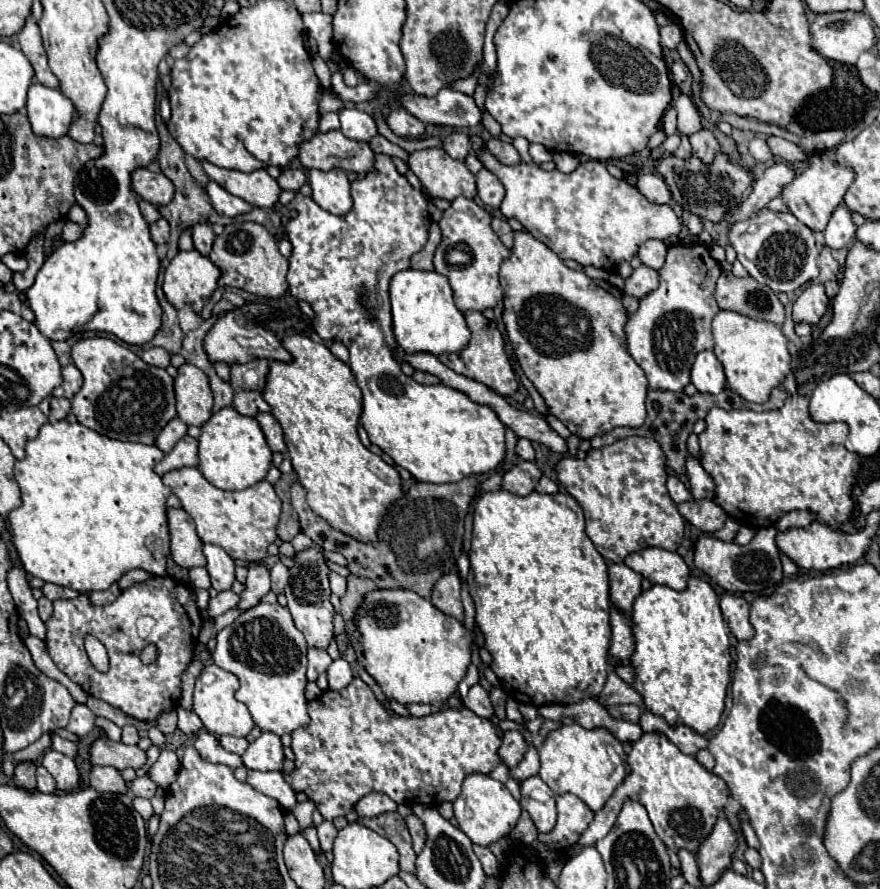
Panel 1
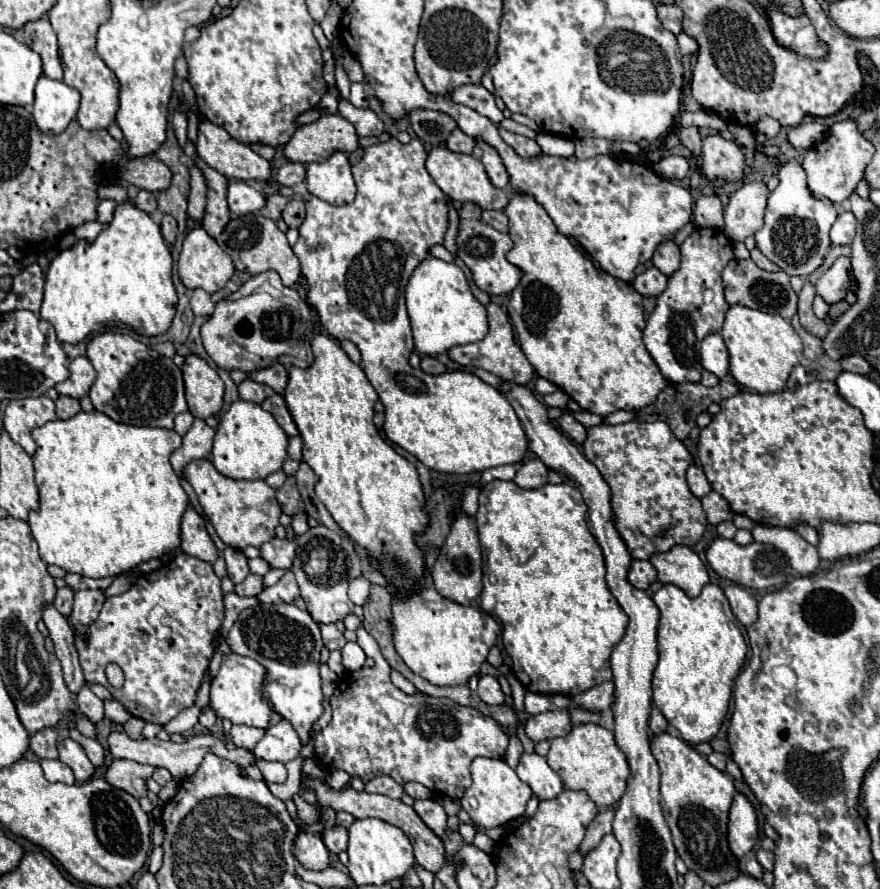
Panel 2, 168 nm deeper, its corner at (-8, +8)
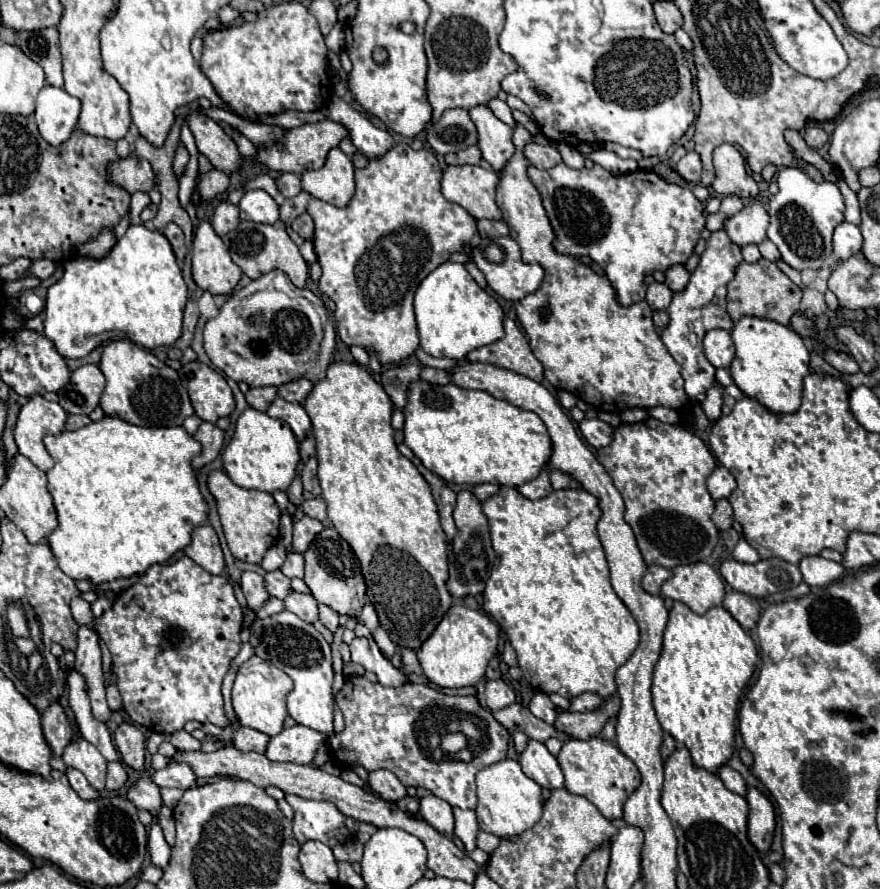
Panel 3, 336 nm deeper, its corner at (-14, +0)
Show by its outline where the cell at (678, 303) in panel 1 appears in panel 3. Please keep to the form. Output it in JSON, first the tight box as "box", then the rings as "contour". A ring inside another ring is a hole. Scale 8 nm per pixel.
{"box":[661,231,743,401],"contour":[[[715,231],[707,239],[707,247],[699,259],[699,265],[691,273],[687,287],[673,295],[667,309],[669,325],[661,333],[661,341],[681,367],[681,377],[685,381],[685,393],[693,401],[703,401],[705,393],[715,385],[715,367],[707,361],[703,353],[703,337],[711,329],[733,329],[733,321],[727,313],[727,283],[733,279],[737,265],[743,261],[741,247],[727,237],[725,231]],[[737,255],[737,261],[735,261]]]}

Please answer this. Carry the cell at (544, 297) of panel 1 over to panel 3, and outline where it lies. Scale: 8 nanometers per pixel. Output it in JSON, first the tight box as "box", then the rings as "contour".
{"box":[497,123,687,415],"contour":[[[521,123],[513,129],[513,143],[515,155],[505,165],[499,187],[497,187],[497,205],[503,213],[503,221],[509,225],[511,237],[521,247],[521,257],[527,263],[537,263],[545,269],[545,277],[541,287],[535,293],[525,295],[521,301],[515,303],[517,319],[527,333],[529,345],[533,355],[541,361],[545,369],[545,379],[555,387],[573,393],[575,397],[583,399],[585,403],[593,405],[597,411],[607,411],[621,415],[625,409],[651,409],[651,407],[681,407],[687,401],[687,393],[683,389],[683,379],[679,375],[679,365],[673,361],[669,351],[659,339],[655,325],[651,321],[651,307],[645,301],[635,305],[619,305],[617,293],[607,277],[597,275],[589,265],[579,263],[577,257],[563,255],[555,251],[553,241],[553,227],[545,215],[541,195],[533,187],[527,177],[529,161],[523,155],[523,147],[531,142],[535,135],[529,133]]]}

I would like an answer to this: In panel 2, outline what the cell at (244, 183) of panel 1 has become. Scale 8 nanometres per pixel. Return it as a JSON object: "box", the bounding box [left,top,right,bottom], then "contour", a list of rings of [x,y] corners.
{"box":[197,119,271,181],"contour":[[[199,119],[199,129],[197,129],[197,153],[199,157],[215,171],[223,173],[227,179],[241,179],[241,181],[267,181],[271,167],[269,161],[259,157],[257,153],[253,153],[253,149],[245,143],[239,143],[237,139],[233,139],[223,127],[207,121],[207,119]]]}

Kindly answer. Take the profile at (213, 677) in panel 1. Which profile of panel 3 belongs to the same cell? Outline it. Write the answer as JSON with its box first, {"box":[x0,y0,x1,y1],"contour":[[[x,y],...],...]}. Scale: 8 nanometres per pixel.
{"box":[231,657,293,737],"contour":[[[251,657],[237,671],[237,679],[235,679],[233,691],[231,691],[233,709],[243,727],[251,727],[251,729],[257,729],[257,731],[273,737],[273,735],[281,733],[281,729],[283,729],[283,721],[287,717],[285,697],[293,689],[293,681],[289,675],[285,675],[283,671],[279,671],[273,665],[269,665],[269,673],[265,673],[265,675],[255,671],[255,665],[261,665],[259,657]]]}

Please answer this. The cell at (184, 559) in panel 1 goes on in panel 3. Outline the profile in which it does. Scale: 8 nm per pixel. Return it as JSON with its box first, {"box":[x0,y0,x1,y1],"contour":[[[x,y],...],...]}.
{"box":[183,523,225,575],"contour":[[[209,523],[199,525],[191,533],[191,543],[183,549],[189,559],[193,559],[199,567],[209,571],[211,575],[225,575],[225,559],[219,547],[217,533]]]}

